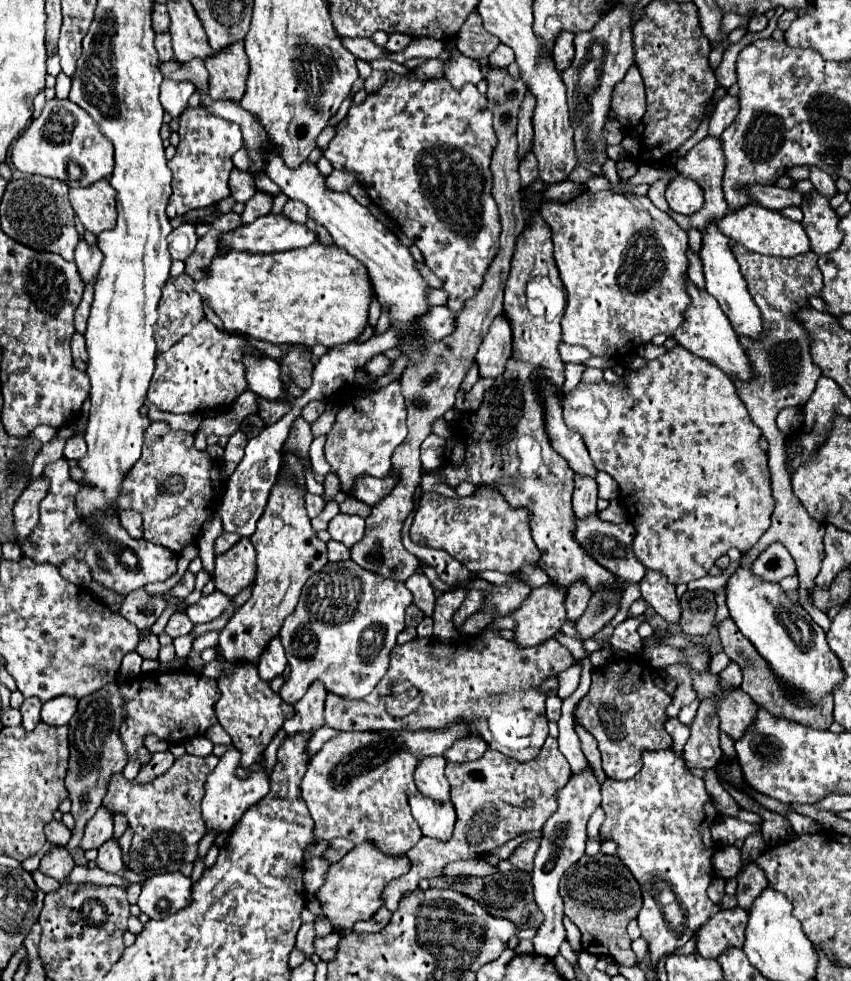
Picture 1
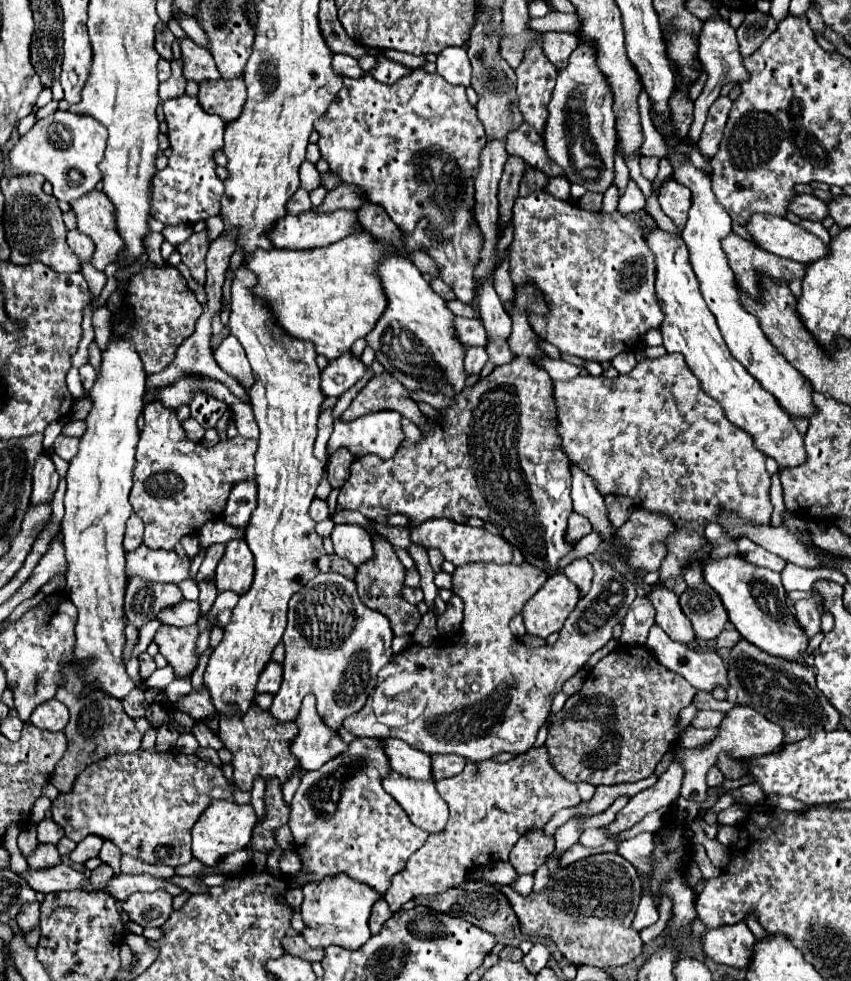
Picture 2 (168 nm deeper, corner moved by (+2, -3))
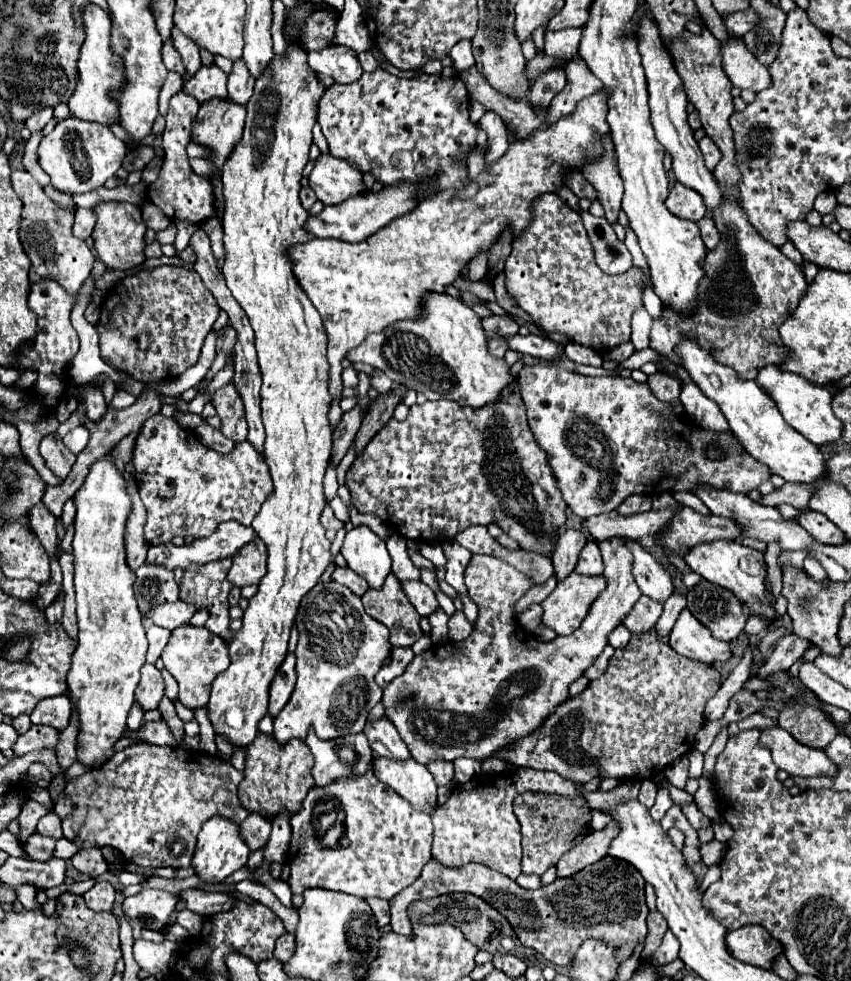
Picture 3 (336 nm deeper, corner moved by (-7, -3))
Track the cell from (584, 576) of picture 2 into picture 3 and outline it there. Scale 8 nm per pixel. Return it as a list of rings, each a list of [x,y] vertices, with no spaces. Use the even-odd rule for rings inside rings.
[[[588,543],[578,559],[578,565],[574,569],[576,573],[582,575],[602,575],[604,565],[602,565],[602,557],[600,557],[600,549],[596,543]]]

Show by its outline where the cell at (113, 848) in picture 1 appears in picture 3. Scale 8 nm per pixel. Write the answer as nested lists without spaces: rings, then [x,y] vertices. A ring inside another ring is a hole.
[[[96,881],[96,885],[84,893],[84,899],[92,911],[110,911],[114,905],[114,887],[108,881]]]

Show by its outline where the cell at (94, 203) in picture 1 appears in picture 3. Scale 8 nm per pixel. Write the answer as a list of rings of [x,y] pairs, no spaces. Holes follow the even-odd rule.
[[[102,201],[102,203],[94,205],[92,211],[96,213],[96,219],[98,219],[94,233],[92,233],[94,249],[96,249],[98,257],[110,269],[120,269],[120,271],[130,271],[130,269],[136,269],[138,265],[142,265],[146,259],[144,257],[146,225],[142,221],[140,207],[136,207],[132,203],[124,203],[124,201]]]

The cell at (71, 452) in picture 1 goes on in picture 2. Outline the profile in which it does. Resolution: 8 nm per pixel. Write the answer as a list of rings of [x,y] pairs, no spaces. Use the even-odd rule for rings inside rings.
[[[59,435],[53,443],[53,451],[65,461],[71,461],[77,455],[77,447],[79,447],[79,439],[67,435]]]

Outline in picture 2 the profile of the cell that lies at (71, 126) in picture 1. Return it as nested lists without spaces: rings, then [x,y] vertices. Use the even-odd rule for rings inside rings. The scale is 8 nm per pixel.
[[[55,111],[53,115],[41,119],[27,135],[19,139],[19,143],[11,149],[9,161],[11,165],[27,175],[27,173],[39,173],[53,185],[53,195],[59,201],[71,203],[101,181],[99,161],[103,159],[107,143],[107,131],[93,119],[91,115],[75,115],[69,111]]]

